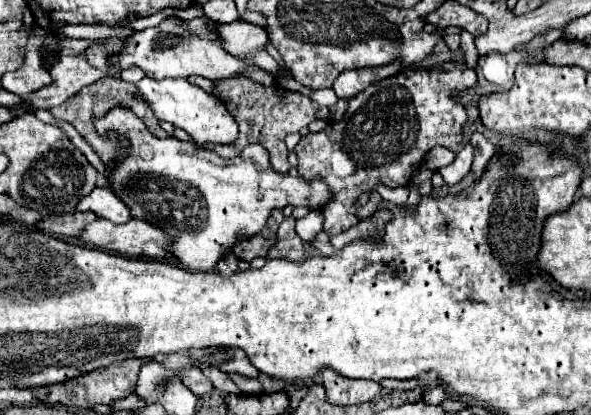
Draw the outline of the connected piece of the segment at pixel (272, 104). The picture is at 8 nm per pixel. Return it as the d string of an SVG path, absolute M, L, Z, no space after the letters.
M235 77L235 79L217 79L215 83L215 97L219 97L219 101L225 103L225 107L229 109L229 113L233 115L233 119L239 125L239 137L235 139L235 143L229 145L217 145L217 143L209 143L203 145L207 151L215 151L221 157L237 157L241 153L241 149L249 143L259 143L269 151L271 157L271 167L281 173L287 175L289 173L289 163L287 163L287 147L285 147L285 137L289 133L297 133L301 129L305 129L317 115L319 111L319 103L315 103L311 97L301 95L297 91L285 91L281 89L275 95L273 87L263 87L261 83L255 83L247 77Z

